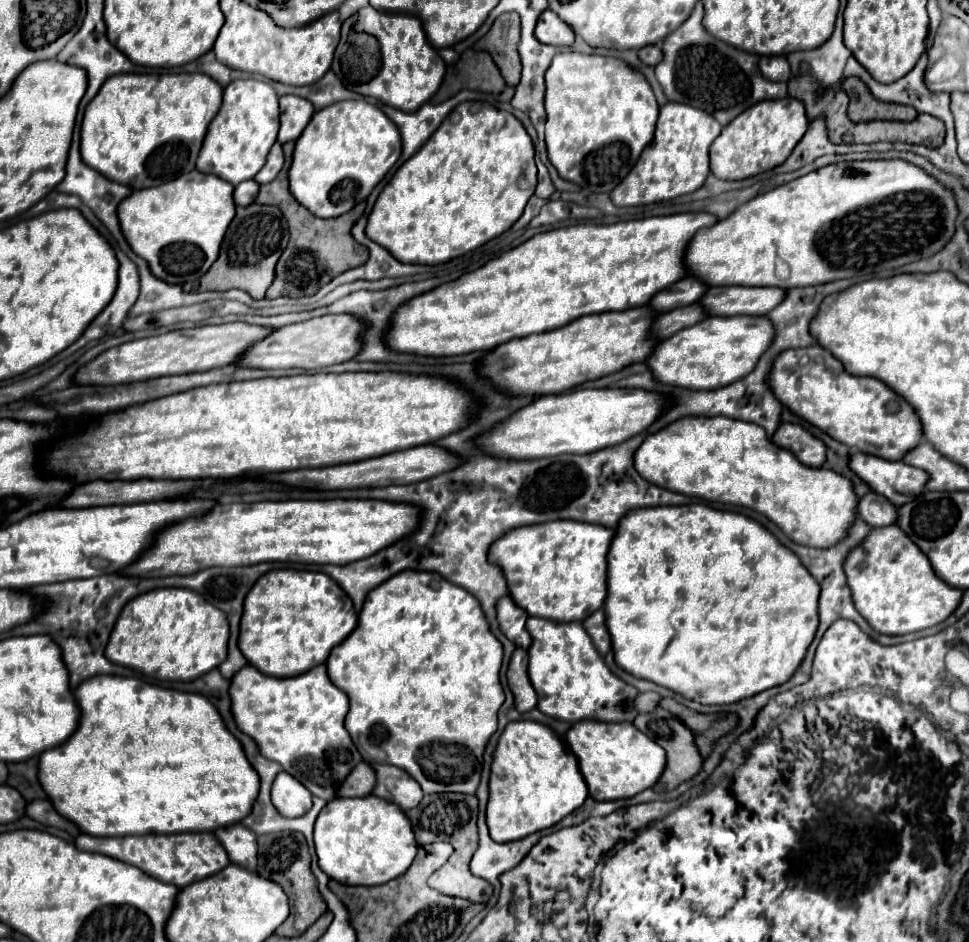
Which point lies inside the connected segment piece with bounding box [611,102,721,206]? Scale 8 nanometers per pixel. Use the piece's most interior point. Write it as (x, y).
(676, 162)

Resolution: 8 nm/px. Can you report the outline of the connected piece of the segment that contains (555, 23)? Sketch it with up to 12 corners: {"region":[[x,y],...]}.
{"region":[[557,14],[539,16],[535,36],[551,46],[571,46],[575,34]]}

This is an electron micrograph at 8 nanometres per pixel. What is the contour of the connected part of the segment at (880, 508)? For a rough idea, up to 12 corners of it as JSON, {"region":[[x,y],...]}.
{"region":[[869,492],[859,498],[857,514],[873,528],[891,526],[897,508]]}

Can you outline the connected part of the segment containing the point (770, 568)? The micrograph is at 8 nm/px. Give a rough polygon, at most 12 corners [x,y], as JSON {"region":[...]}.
{"region":[[635,508],[615,662],[699,704],[779,686],[819,584],[761,522]]}

